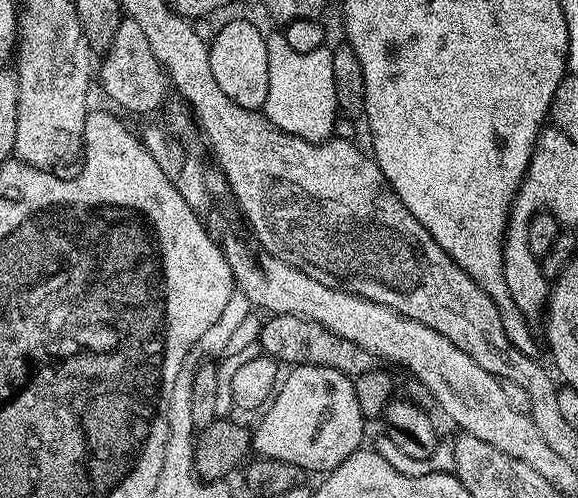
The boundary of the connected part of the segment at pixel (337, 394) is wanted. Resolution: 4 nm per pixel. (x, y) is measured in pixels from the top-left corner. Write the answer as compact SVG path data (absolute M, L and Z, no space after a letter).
M295 366L288 371L290 374L284 375L283 381L280 383L279 389L272 395L271 401L264 407L261 423L258 424L257 430L252 431L253 445L252 449L256 451L260 457L274 458L275 460L283 460L287 464L295 464L299 468L303 468L307 472L313 470L321 470L320 472L328 472L336 468L339 464L343 464L343 460L347 460L347 456L351 456L356 450L362 449L365 438L365 426L367 420L362 416L359 408L359 400L355 400L355 388L353 387L353 378L343 372L335 372L335 368L323 368L322 366Z

